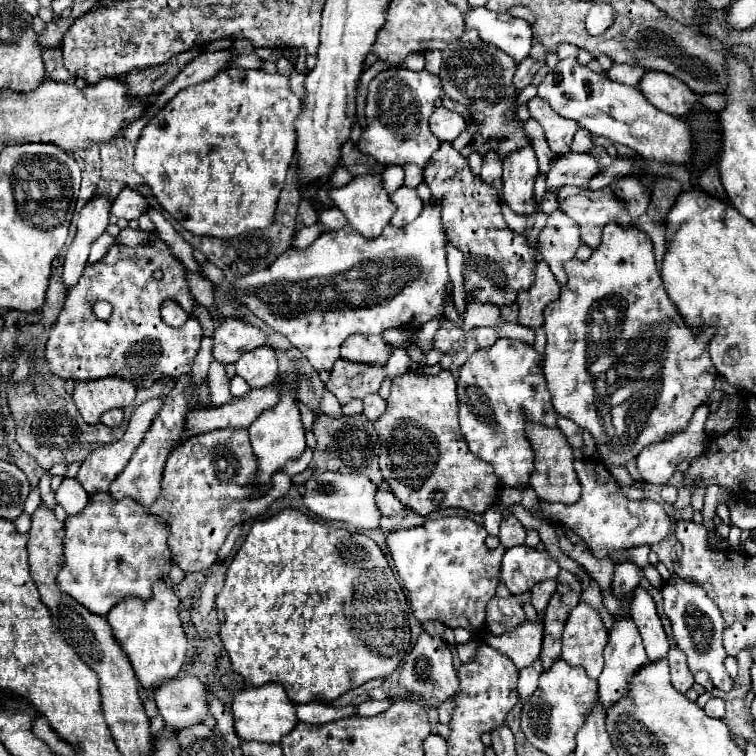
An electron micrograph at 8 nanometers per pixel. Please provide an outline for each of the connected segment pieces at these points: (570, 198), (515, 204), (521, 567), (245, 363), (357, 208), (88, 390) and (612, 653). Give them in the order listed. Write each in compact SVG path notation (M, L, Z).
M561 187L557 191L559 209L569 215L581 229L581 241L591 249L597 249L601 243L601 231L609 221L627 219L625 203L615 199L611 188L581 189L581 187Z
M521 147L503 159L503 201L515 213L533 213L533 181L539 171L533 147Z
M517 545L517 547L507 549L507 553L503 557L501 579L503 579L503 583L507 585L507 589L513 595L523 595L523 593L531 591L533 585L537 585L537 583L541 583L545 579L557 577L557 573L559 573L559 565L545 551L539 553L537 549L531 549L531 547L525 547L525 545Z
M263 345L253 351L247 351L245 355L241 355L235 367L237 375L243 377L251 387L265 387L279 379L277 349Z
M379 175L353 177L353 181L347 183L345 187L339 187L339 189L331 187L329 197L335 203L335 207L345 215L347 223L351 227L355 227L355 231L365 235L365 239L377 239L377 235L381 235L381 231L389 225L389 219L395 211L393 203L389 201L389 195L381 189L381 177Z
M117 377L75 383L73 401L85 423L97 425L105 411L129 407L135 401L135 387L129 381Z
M623 595L619 597L619 603L621 607L627 611L625 615L613 615L613 627L609 629L609 639L607 639L607 645L605 645L605 665L603 665L603 673L599 675L599 697L601 697L601 703L603 707L609 707L613 705L617 699L621 699L627 691L627 683L629 683L629 677L641 667L647 663L647 655L645 655L645 647L643 647L643 641L641 641L641 635L629 615L631 611L631 603L633 603L633 595Z

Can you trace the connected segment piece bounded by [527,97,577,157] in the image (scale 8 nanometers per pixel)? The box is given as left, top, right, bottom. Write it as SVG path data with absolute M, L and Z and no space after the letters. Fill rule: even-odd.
M533 97L527 103L527 109L529 109L531 117L545 129L545 137L549 141L551 151L557 157L569 153L569 145L571 145L571 139L573 139L573 135L577 131L577 123L573 123L571 119L565 119L565 117L557 115L549 107L549 103L545 103L539 97Z

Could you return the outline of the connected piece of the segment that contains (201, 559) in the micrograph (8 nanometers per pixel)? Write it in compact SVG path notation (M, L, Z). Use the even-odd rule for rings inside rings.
M247 429L209 431L205 435L195 435L173 449L165 463L161 495L147 511L169 523L167 543L173 551L173 563L177 563L185 573L213 565L231 527L261 517L265 509L291 487L289 473L277 471L273 487L257 497L253 495L253 479L257 479L257 461L249 447Z

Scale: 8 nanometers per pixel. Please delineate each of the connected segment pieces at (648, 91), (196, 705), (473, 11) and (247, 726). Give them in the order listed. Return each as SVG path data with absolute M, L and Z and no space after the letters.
M645 71L639 89L649 99L649 103L675 117L689 113L697 101L697 95L685 87L685 83L661 71Z
M197 677L173 679L155 689L155 703L165 725L181 731L203 723L209 715L209 691Z
M471 7L463 15L465 31L475 29L489 45L511 55L517 63L529 55L531 27L525 19L511 17L509 13L495 13L485 7Z
M267 683L261 687L245 689L233 697L231 713L235 717L235 733L247 741L259 741L269 745L279 745L285 735L297 725L295 703L285 695L279 683Z

